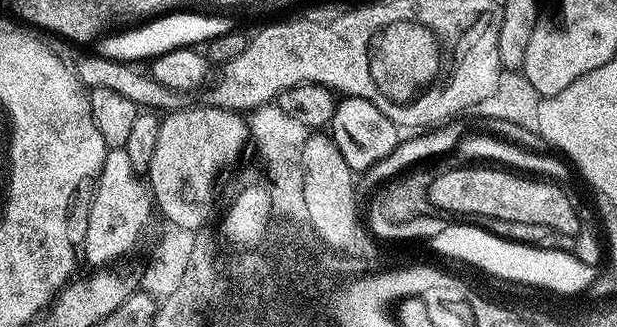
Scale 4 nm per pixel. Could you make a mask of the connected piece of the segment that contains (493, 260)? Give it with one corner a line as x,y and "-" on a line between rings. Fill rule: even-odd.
458,221
458,224
456,225
448,225
440,230
434,237
434,249
438,254
472,265
480,269
482,272
504,281
542,287
560,295
574,295
580,293
586,290
595,279
595,283
597,282
598,273
596,277
596,272
598,271
595,266
584,263
584,261
578,259
573,253
560,247
555,247
555,249
548,248
550,247
544,245
534,246
527,243
510,241
506,238
492,234
492,232
488,232
488,230
468,221

